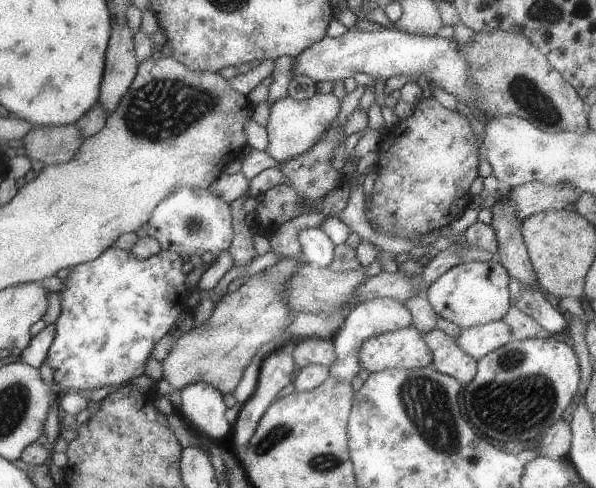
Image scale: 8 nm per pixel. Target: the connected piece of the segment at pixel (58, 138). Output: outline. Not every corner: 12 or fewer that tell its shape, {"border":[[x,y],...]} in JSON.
{"border":[[76,123],[36,125],[22,139],[26,156],[68,162],[84,142]]}

